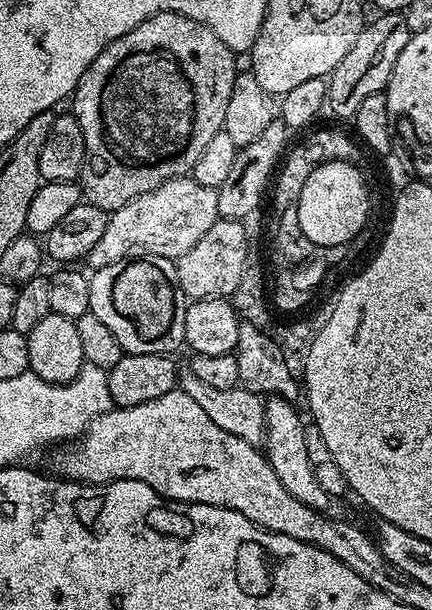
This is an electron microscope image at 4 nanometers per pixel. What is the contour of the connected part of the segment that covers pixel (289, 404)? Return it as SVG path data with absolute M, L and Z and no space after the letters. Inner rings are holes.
M270 396L264 400L266 434L262 448L270 466L274 466L274 474L278 474L278 482L282 482L282 486L286 486L294 498L306 502L306 506L324 510L330 504L330 498L314 478L310 457L306 454L306 420L296 413L296 407L293 401L284 400L281 396Z

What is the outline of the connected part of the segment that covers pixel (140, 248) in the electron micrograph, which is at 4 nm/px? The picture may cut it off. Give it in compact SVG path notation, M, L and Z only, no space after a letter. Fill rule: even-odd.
M186 175L176 176L146 194L138 194L138 198L109 215L106 231L86 258L87 267L95 270L114 266L114 262L136 256L161 256L174 262L214 226L220 216L216 193L217 189L202 186L191 175Z

